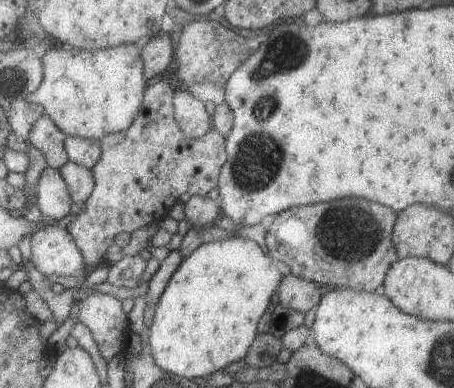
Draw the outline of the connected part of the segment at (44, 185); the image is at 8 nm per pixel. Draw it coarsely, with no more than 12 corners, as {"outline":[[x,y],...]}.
{"outline":[[60,168],[44,171],[38,204],[69,225],[75,201]]}

